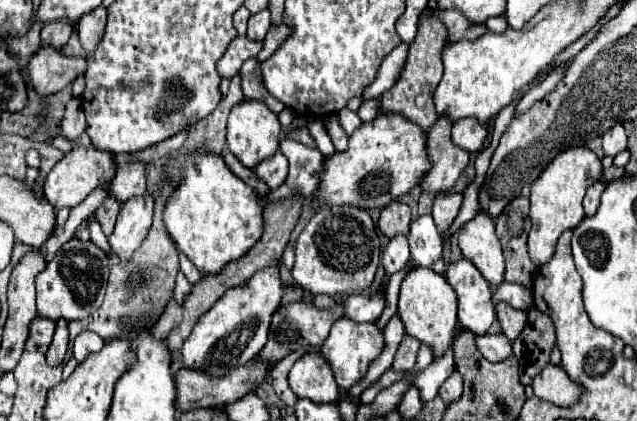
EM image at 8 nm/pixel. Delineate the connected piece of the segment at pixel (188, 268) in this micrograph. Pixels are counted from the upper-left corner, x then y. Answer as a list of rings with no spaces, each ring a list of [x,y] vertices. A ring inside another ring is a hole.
[[[177,249],[177,255],[179,255],[179,265],[181,265],[181,271],[185,273],[185,277],[187,277],[187,281],[189,283],[197,283],[199,279],[201,279],[201,273],[199,273],[199,269],[187,259],[187,255],[183,253],[183,251],[179,251]]]

